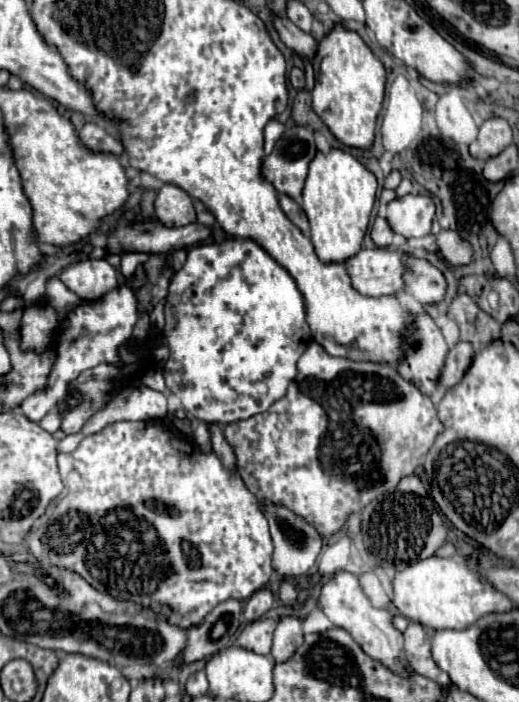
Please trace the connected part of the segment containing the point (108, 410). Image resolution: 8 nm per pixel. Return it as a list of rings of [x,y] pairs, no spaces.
[[[133,383],[125,387],[105,409],[95,413],[79,433],[67,435],[57,443],[59,453],[71,453],[79,441],[87,435],[99,433],[105,425],[115,421],[143,421],[143,419],[161,419],[167,417],[167,397],[159,391],[145,387],[143,383]]]

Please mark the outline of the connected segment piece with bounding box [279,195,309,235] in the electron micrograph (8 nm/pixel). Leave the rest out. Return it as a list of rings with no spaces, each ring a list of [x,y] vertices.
[[[279,195],[279,205],[281,205],[283,213],[289,217],[289,221],[291,221],[293,225],[297,225],[297,227],[303,231],[303,235],[309,235],[309,221],[307,221],[303,209],[299,207],[299,203],[293,201],[293,199],[287,197],[287,195]]]

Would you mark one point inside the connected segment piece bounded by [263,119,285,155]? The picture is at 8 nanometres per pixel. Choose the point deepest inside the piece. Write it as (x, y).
(273, 130)

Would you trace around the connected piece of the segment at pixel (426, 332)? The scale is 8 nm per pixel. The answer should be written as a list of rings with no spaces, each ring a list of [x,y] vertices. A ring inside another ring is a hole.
[[[413,313],[413,321],[409,325],[405,325],[401,335],[403,335],[403,357],[397,363],[397,371],[403,379],[411,381],[419,391],[429,395],[433,391],[433,385],[439,379],[439,371],[441,371],[445,355],[449,351],[445,339],[441,335],[441,329],[435,325],[435,321],[427,313]]]

